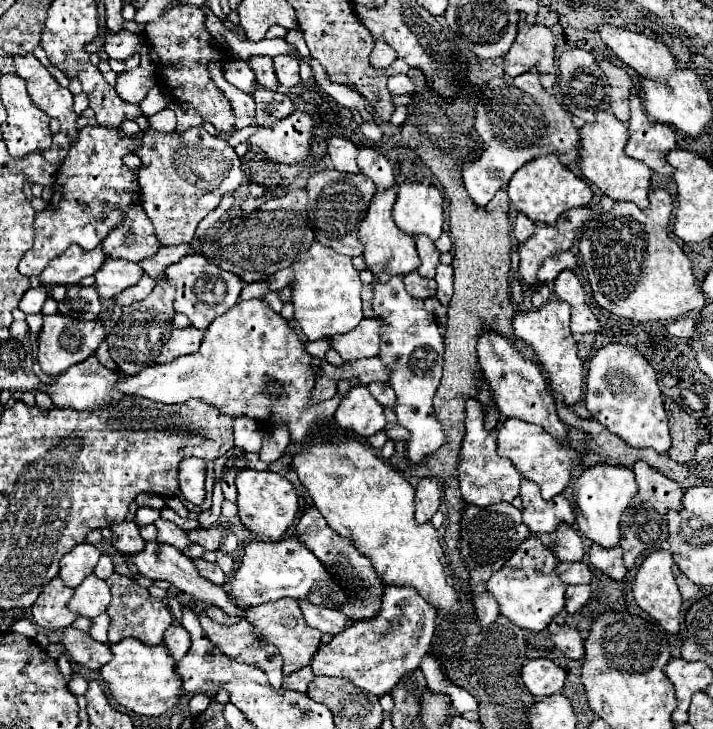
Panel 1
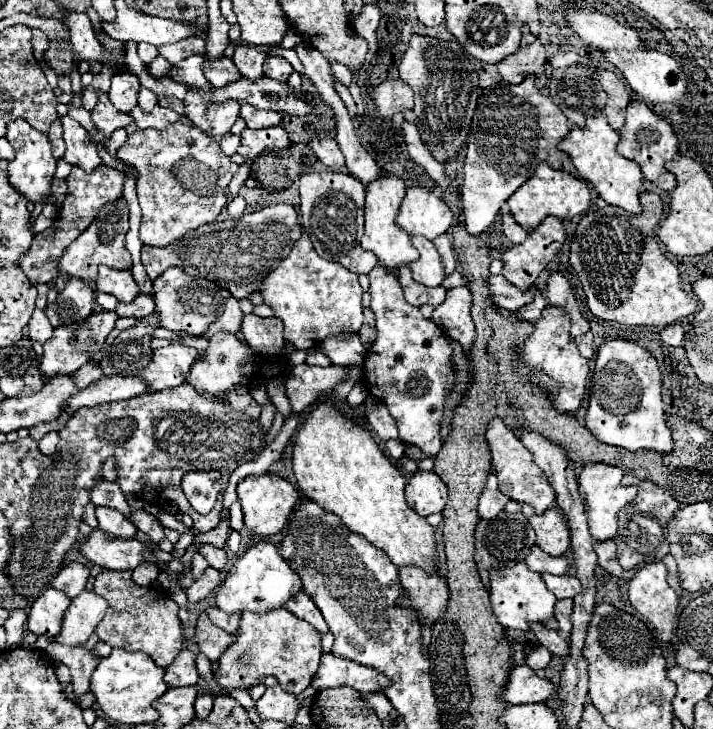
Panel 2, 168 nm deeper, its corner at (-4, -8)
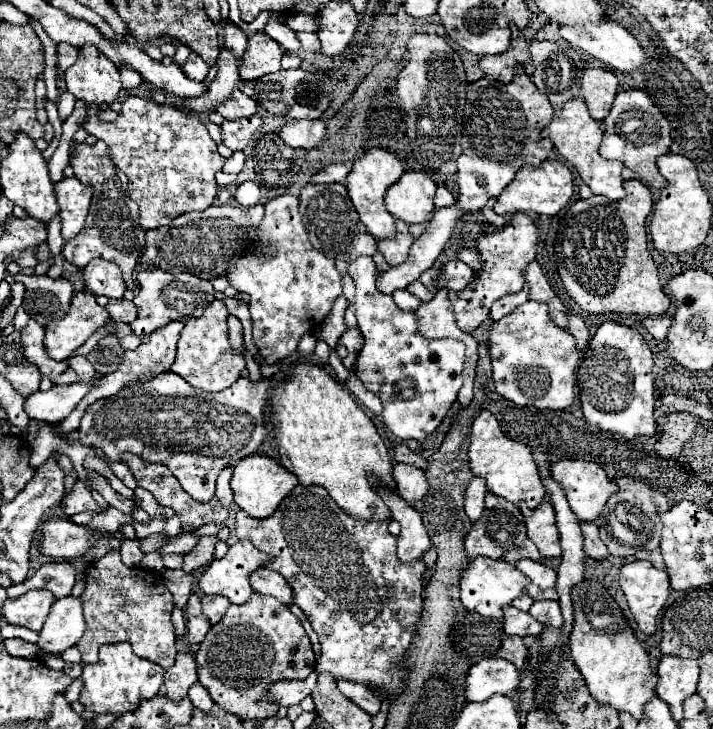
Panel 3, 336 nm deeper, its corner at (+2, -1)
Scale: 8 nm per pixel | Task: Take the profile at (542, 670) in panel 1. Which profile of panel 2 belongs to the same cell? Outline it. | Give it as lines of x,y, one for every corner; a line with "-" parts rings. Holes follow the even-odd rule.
515,666
511,670
505,702
509,704
531,704
531,702
545,702
557,694
557,686
547,678
537,676
537,672
529,666

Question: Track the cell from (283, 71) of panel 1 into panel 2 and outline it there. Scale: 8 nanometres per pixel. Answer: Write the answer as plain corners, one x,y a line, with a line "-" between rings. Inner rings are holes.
269,56
265,62
265,76
279,80
279,82
287,82
287,78
291,76
293,66
285,60
285,58
277,58
277,56

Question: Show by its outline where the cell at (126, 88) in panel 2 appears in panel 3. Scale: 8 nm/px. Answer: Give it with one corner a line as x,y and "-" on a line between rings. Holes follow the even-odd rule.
91,43
79,47
79,59
65,71
67,91
87,103
111,103
121,93
115,63

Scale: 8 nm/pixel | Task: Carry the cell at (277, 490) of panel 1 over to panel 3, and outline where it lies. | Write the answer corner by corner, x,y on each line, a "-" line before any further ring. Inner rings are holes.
249,455
247,459
241,459
235,465
233,477
231,477
231,489
233,489
235,503
239,505
239,509
247,511
251,517
261,517
261,519
273,515
281,499
289,495
289,491
297,483
299,481
293,473
289,473
283,465
279,465
275,459
265,457
265,455

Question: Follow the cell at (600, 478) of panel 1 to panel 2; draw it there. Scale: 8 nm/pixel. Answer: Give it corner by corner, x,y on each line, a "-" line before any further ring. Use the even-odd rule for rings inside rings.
609,464
585,466
581,470
579,478
577,478
579,494
583,496
583,502
585,502
589,532
597,542
605,542
605,540
615,538
615,534
617,534
617,514
637,494
637,486
623,486
621,480
623,480
623,470
619,470
617,466
609,466

